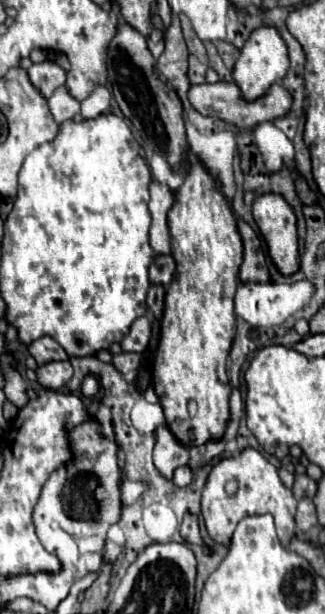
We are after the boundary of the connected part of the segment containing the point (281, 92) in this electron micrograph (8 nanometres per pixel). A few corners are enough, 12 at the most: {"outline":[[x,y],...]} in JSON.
{"outline":[[234,81],[192,85],[192,107],[252,129],[288,113],[292,97],[270,85],[246,101]]}

